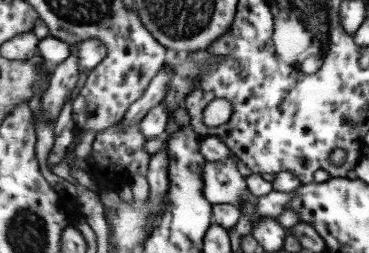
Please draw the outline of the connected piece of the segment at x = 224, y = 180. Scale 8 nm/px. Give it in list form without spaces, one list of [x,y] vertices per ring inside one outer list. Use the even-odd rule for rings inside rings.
[[[234,154],[223,161],[208,161],[205,164],[202,174],[204,193],[209,203],[235,206],[249,203],[252,207],[257,205],[259,199],[247,189],[247,181],[237,169],[237,160],[239,159]]]

